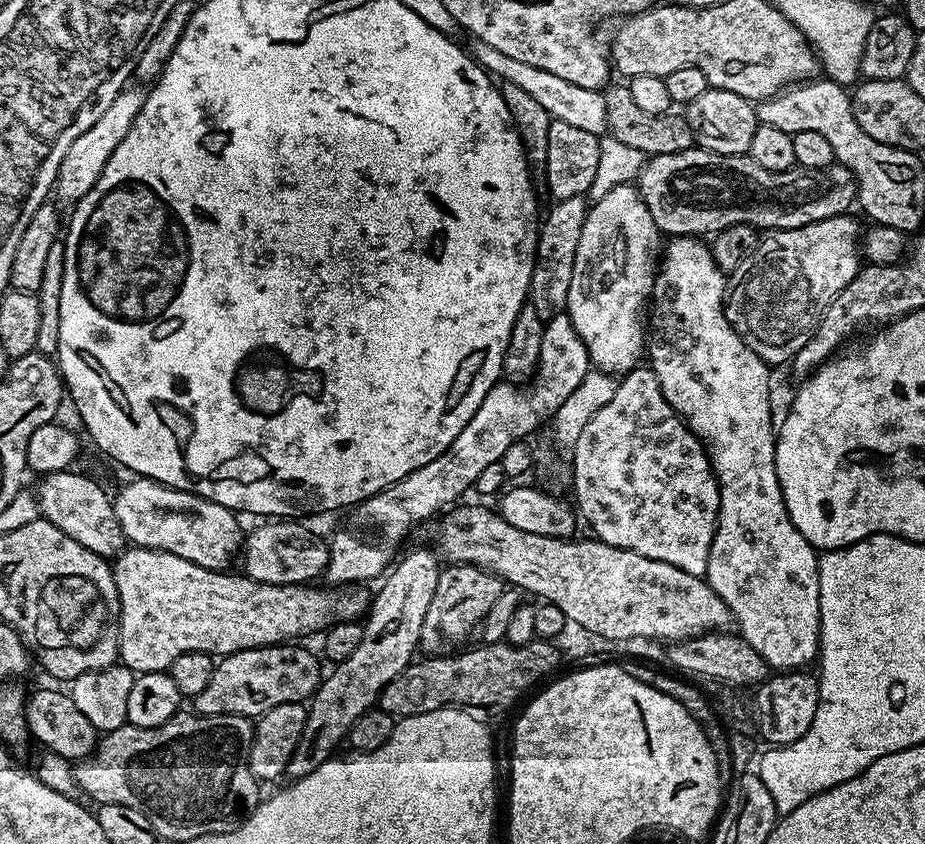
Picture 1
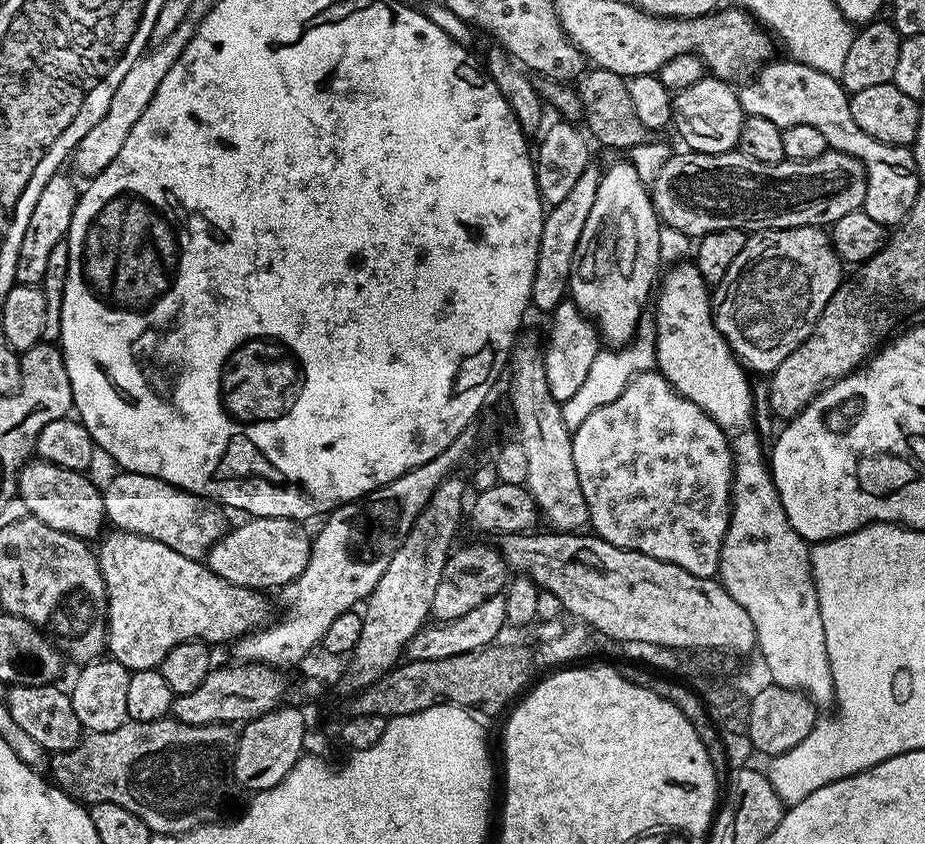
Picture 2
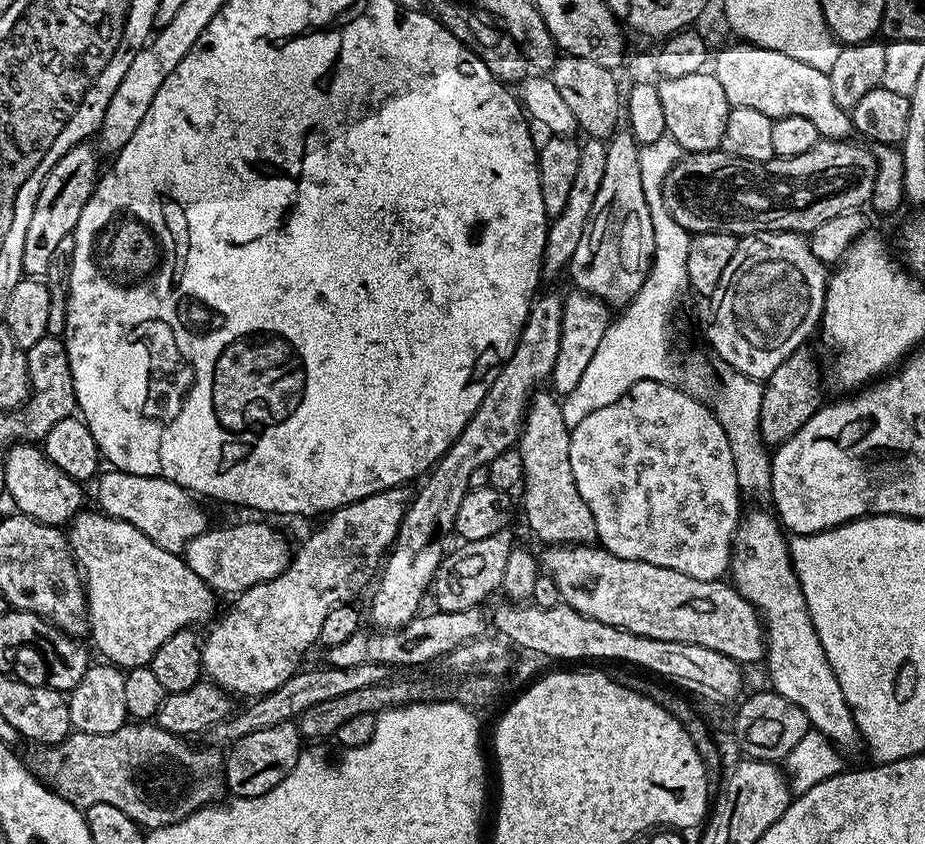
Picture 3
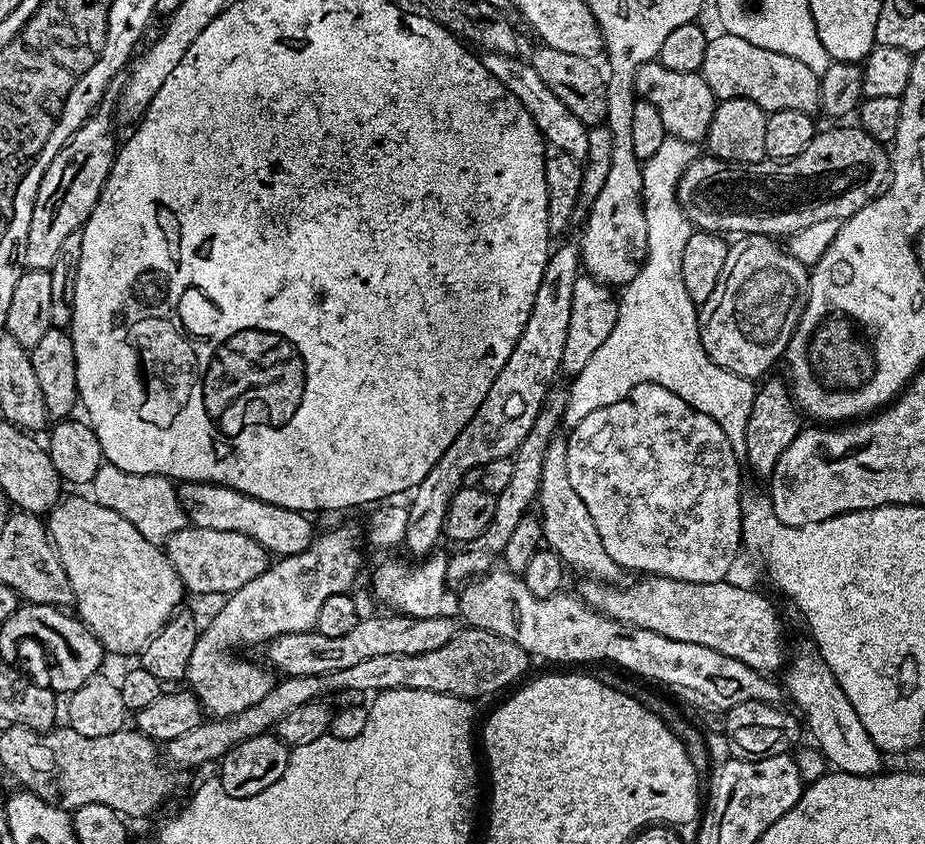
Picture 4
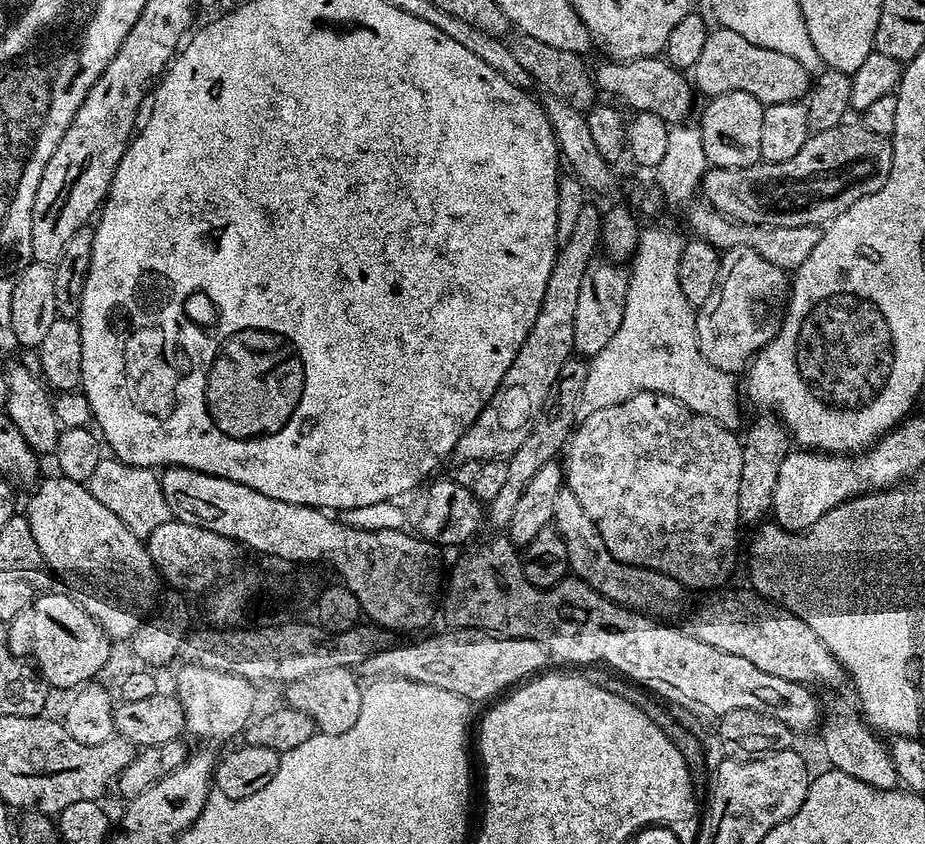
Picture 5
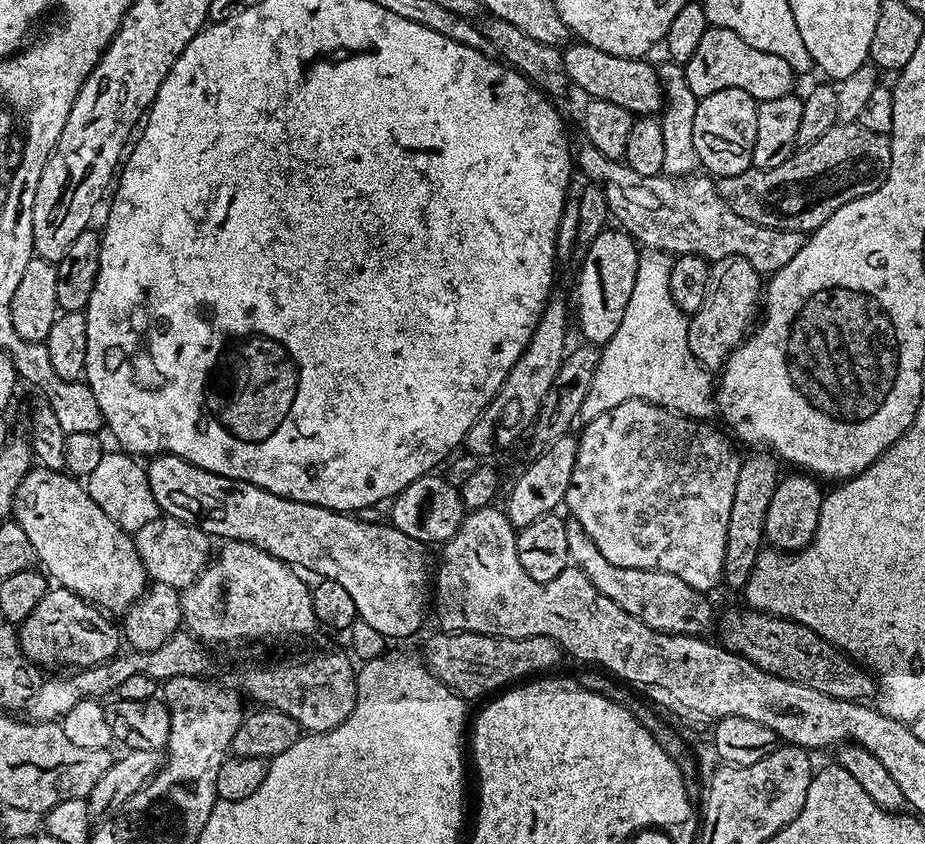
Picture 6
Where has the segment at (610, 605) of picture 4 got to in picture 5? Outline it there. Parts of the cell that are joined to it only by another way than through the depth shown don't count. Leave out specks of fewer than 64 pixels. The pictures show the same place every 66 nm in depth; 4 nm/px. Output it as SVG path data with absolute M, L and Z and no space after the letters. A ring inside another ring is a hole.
M720 590L709 595L712 597L693 614L692 628L690 627L691 636L706 642L706 646L726 650L726 654L738 654L742 658L746 658L746 662L754 662L758 666L758 670L772 672L774 678L811 682L813 685L822 684L826 688L840 688L843 684L845 687L844 668L836 663L834 654L830 654L826 642L822 642L818 638L818 634L814 634L810 630L810 626L806 626L802 622L802 618L798 618L788 608L781 608L779 604L757 596L751 590L745 590L745 592L724 591L728 590Z

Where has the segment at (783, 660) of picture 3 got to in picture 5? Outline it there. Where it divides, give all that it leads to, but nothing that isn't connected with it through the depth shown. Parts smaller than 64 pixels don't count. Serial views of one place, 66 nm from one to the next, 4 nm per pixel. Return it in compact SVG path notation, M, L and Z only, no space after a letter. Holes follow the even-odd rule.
M832 700L828 708L826 704L822 723L818 728L825 758L832 763L829 765L835 771L850 774L850 778L858 778L858 782L866 782L866 786L874 786L878 790L895 789L900 784L900 779L894 770L889 745L869 728L867 720L853 705L852 708L844 700Z

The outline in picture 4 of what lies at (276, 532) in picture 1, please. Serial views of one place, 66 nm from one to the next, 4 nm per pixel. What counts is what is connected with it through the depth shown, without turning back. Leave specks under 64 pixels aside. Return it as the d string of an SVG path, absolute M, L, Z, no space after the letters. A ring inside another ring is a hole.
M189 526L178 530L167 542L168 561L189 593L220 596L242 590L246 582L258 578L268 569L270 553L254 538L234 530L210 530Z

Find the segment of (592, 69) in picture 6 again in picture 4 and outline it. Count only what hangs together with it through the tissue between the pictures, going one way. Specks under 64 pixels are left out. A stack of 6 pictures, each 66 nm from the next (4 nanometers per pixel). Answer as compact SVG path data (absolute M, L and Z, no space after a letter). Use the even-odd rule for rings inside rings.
M653 60L639 65L634 77L636 94L655 106L662 117L662 126L670 136L695 144L707 137L718 101L701 73L667 70L658 60Z

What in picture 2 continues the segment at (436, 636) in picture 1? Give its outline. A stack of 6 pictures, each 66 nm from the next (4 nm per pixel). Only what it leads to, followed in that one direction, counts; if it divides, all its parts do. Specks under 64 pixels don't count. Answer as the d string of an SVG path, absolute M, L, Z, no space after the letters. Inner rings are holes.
M468 544L465 548L459 548L449 555L442 570L442 579L438 582L438 590L434 590L432 616L440 622L462 618L464 614L474 610L474 606L482 606L486 598L501 595L510 579L510 569L504 557L500 555L499 547Z

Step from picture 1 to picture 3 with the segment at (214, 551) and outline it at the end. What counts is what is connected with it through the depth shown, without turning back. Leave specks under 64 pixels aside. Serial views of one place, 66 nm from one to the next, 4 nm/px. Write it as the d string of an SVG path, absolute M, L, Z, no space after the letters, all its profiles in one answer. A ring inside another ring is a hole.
M119 470L106 472L95 481L96 500L100 503L97 505L105 516L130 522L130 526L142 530L150 542L174 553L179 553L185 544L198 538L198 534L208 531L208 516L196 505L197 497L187 488L163 480L160 476L139 476Z

